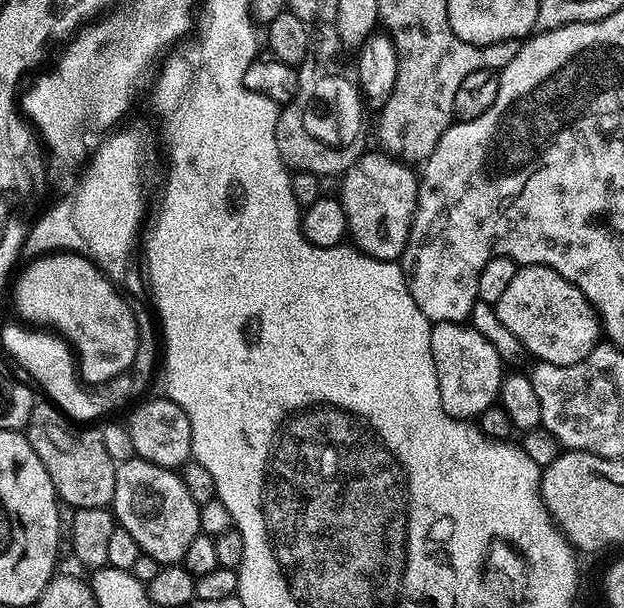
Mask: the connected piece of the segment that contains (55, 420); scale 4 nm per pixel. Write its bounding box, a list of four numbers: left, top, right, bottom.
[23,404,117,510]

